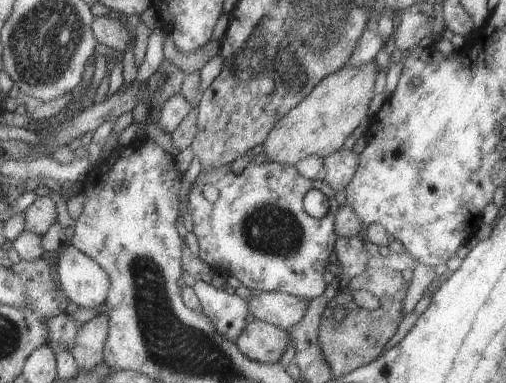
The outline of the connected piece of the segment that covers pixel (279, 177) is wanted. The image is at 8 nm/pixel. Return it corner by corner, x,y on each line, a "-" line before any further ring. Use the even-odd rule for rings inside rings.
274,161
261,164
248,163
238,175
230,170
229,164
220,167
208,167
206,171
200,170
200,173
198,173
194,182
190,185
187,203
187,211
191,215
192,220
191,231
194,233
199,245
199,258
204,261
204,263
208,263
211,271
214,273
225,275
226,277
234,275
234,277
236,277
244,287
247,287
248,290
258,289
262,292
280,291
280,293
294,295
294,297
299,297
300,299
309,302
311,299
326,292
326,287
328,287
328,285
324,283
322,275
324,271
326,271
325,268
328,265
328,255
335,250
335,239
337,237
334,231
334,218
339,205
334,199
334,194
335,191
328,183
326,183
326,181
306,179
306,177
302,177
302,175
296,171
294,166
282,165
282,163
274,163
-
208,189
214,189
214,191
216,191
216,199
214,199
214,201
208,201
208,199
206,199
206,193
208,193
208,195
214,193
214,191
208,191
-
310,189
318,189
318,191
323,193
328,200
328,211
325,216
322,216
320,219
308,216
304,211
304,208
302,208
302,199

